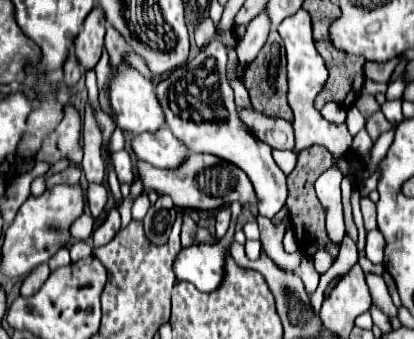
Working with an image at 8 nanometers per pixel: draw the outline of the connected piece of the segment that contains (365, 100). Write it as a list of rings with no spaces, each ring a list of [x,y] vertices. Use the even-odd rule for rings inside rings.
[[[366,93],[361,95],[354,105],[356,105],[356,109],[360,111],[360,115],[362,115],[366,121],[368,121],[368,117],[372,117],[372,115],[380,109],[380,103],[378,103],[372,95],[366,95]]]

